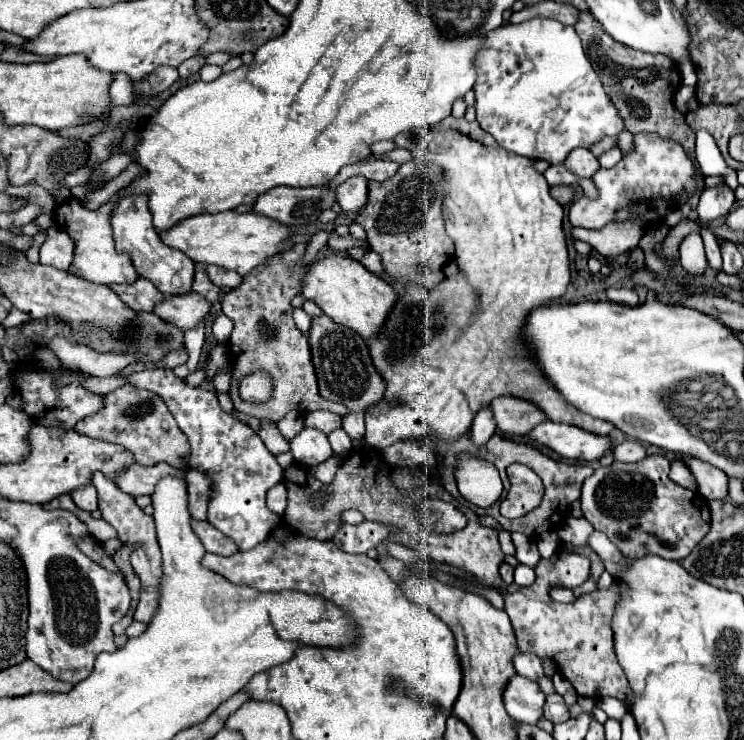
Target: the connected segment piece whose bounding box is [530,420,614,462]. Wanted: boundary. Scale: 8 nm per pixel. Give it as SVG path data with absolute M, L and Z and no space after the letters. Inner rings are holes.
M542 422L532 432L530 438L552 448L564 458L570 460L600 460L612 446L610 436L598 436L594 432L586 432L582 428L562 424L562 422Z

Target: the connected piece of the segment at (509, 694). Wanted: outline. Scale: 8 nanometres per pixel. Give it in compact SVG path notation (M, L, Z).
M514 676L504 692L506 712L522 724L536 724L544 716L546 694L540 686L524 676Z

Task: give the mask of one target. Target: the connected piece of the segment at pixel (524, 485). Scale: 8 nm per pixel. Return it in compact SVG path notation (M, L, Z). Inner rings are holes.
M510 464L506 474L510 480L510 490L500 502L500 514L520 518L539 506L544 496L544 486L538 474L524 464Z

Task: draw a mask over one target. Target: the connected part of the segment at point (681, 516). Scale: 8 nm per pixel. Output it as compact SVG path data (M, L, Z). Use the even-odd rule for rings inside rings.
M652 454L634 464L614 462L608 468L598 468L582 486L584 518L604 532L626 560L636 560L644 554L682 560L710 530L708 502L698 492L672 482L668 472L670 460L662 454Z

